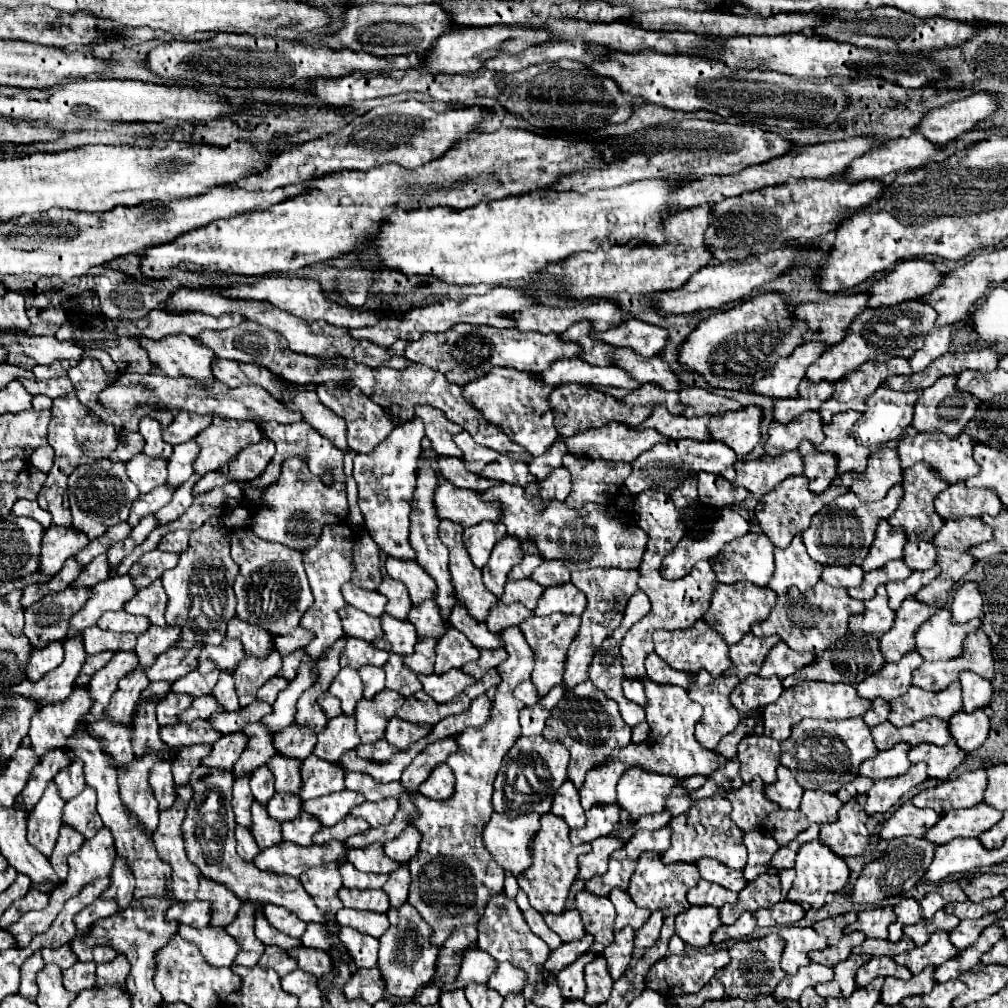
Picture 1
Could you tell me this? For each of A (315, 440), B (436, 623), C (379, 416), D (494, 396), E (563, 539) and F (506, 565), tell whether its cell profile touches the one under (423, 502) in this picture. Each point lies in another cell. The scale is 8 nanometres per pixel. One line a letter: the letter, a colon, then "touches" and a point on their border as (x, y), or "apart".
A: apart
B: touches (440, 608)
C: apart
D: apart
E: apart
F: apart

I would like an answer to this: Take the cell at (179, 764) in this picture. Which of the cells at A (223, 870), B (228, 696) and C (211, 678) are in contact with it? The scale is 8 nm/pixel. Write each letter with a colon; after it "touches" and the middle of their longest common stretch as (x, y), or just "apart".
A: touches (192, 773)
B: apart
C: apart

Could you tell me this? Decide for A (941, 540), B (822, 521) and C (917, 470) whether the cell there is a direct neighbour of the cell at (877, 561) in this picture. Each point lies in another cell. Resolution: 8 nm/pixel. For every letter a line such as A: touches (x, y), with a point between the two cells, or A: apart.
A: apart
B: touches (872, 541)
C: touches (898, 527)

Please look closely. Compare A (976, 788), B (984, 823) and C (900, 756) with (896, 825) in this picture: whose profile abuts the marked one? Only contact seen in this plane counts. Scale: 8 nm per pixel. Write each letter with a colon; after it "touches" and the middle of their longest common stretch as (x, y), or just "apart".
A: touches (925, 807)
B: touches (931, 826)
C: apart

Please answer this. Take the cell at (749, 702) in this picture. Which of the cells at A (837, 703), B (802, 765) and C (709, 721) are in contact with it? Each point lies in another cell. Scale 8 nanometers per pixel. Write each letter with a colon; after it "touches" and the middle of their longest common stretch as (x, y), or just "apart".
A: touches (776, 699)
B: apart
C: touches (731, 701)

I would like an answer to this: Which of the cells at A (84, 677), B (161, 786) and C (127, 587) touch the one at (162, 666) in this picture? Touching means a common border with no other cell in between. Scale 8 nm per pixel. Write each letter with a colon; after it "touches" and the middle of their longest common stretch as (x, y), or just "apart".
A: apart
B: apart
C: apart

